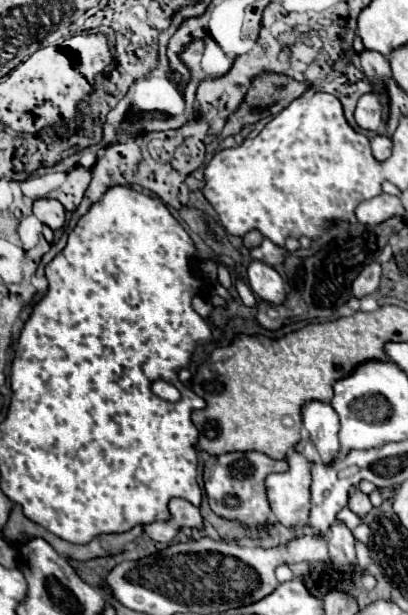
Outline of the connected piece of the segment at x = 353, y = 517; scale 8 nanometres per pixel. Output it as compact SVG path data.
M348 506L337 514L336 520L342 521L350 530L362 523L362 517L353 513Z

